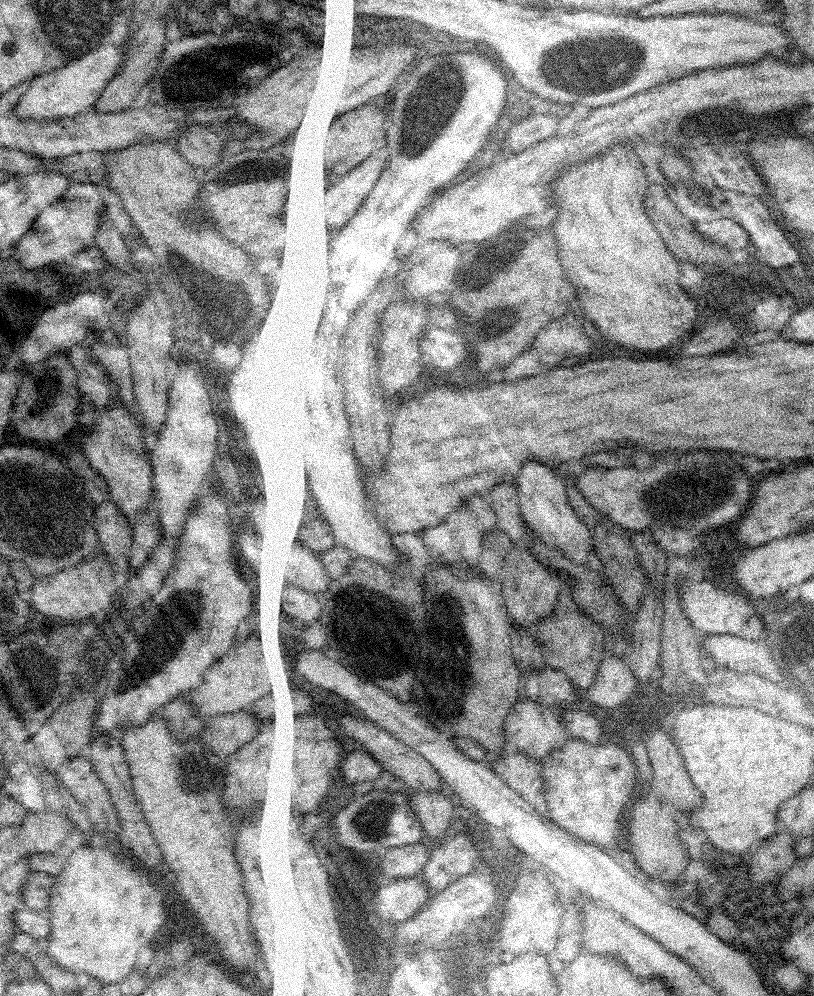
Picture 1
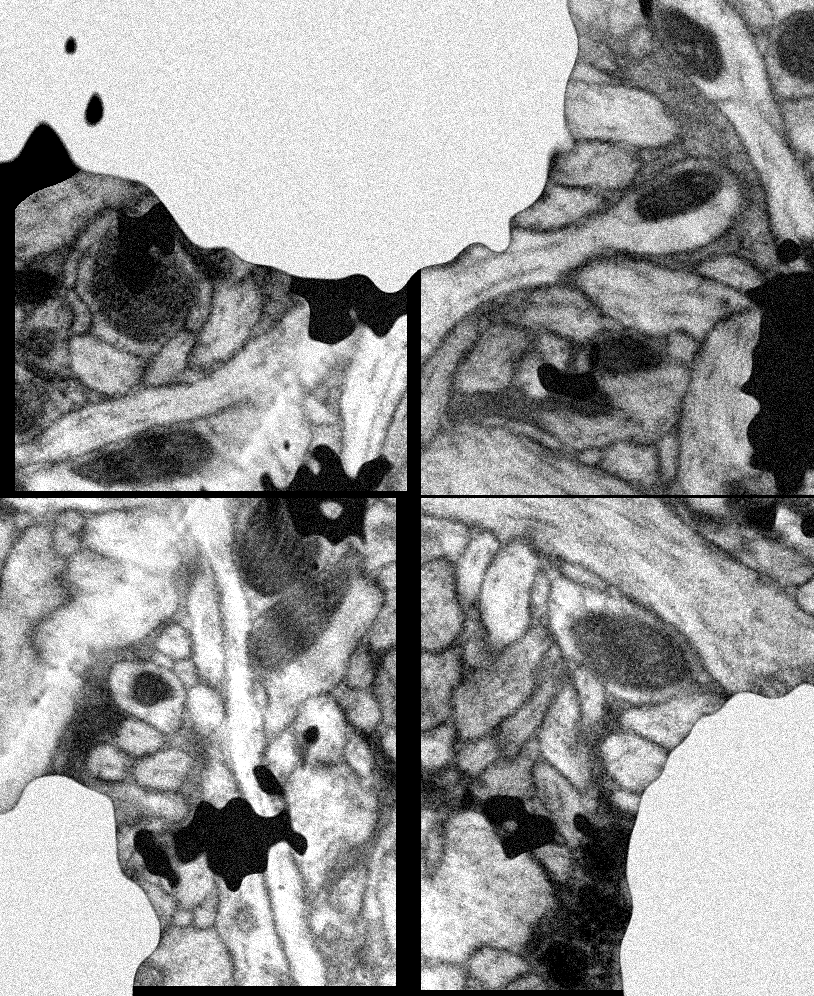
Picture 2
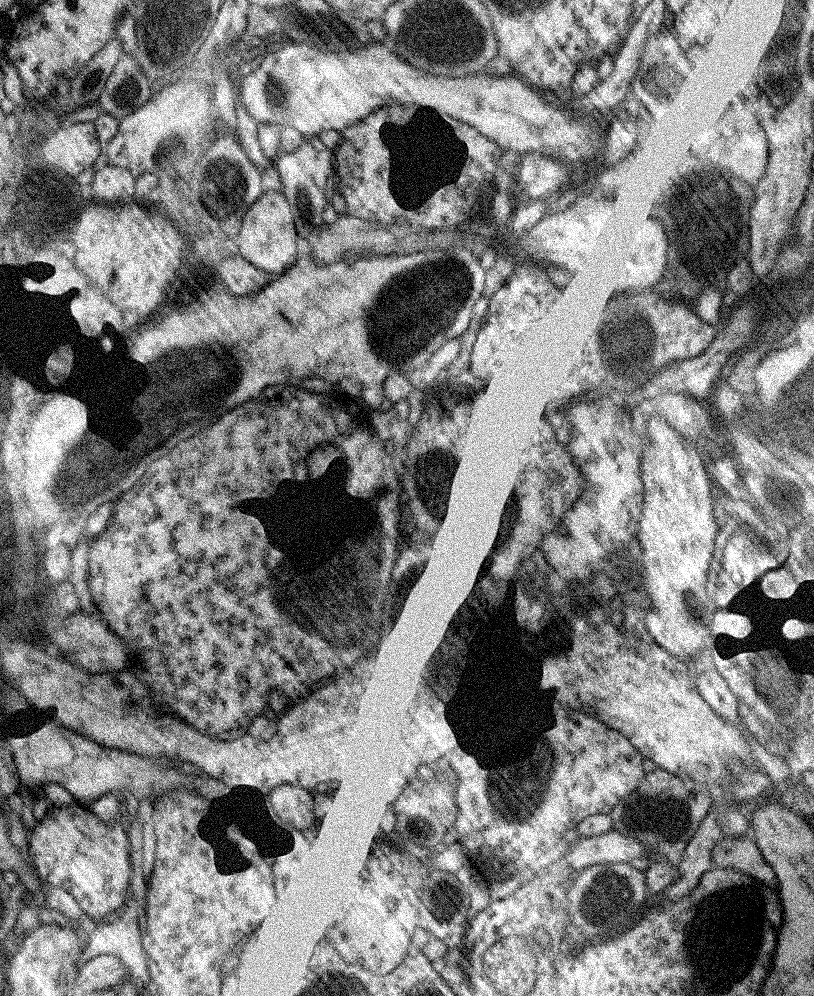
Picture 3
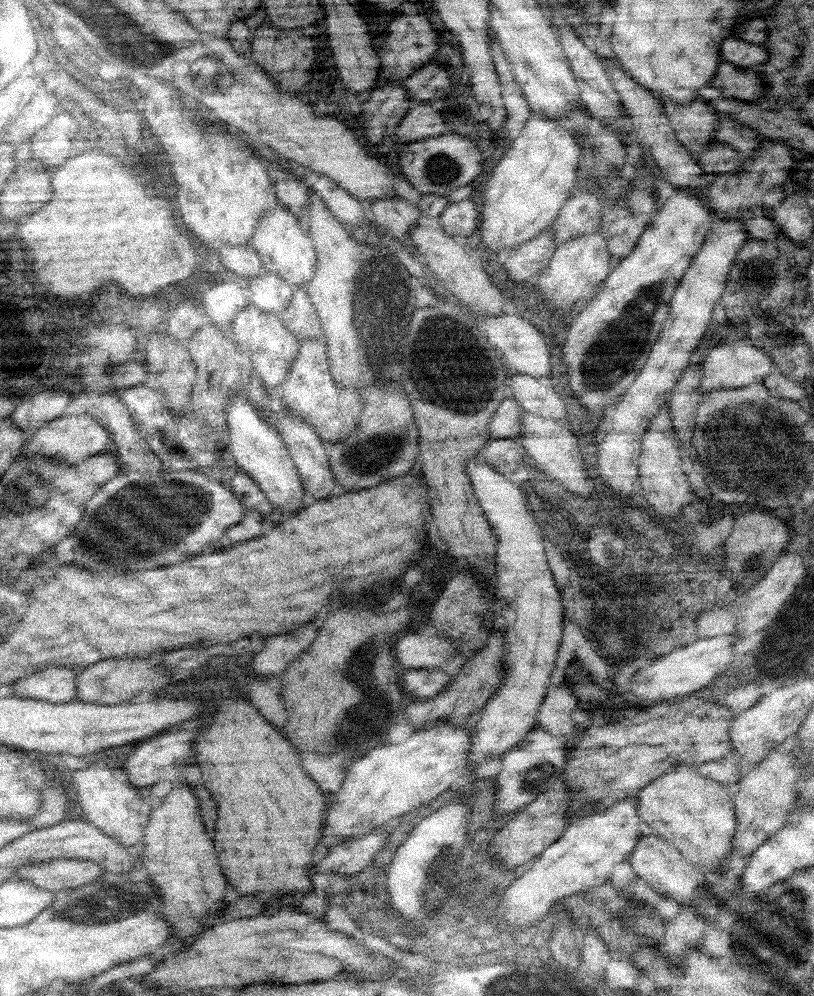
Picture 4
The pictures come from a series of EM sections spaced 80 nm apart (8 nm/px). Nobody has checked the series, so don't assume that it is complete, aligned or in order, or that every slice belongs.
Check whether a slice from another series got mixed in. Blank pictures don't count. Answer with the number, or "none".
3

